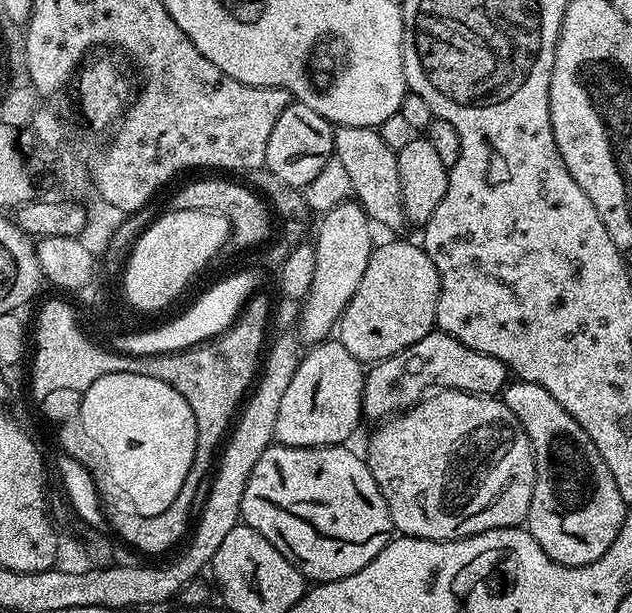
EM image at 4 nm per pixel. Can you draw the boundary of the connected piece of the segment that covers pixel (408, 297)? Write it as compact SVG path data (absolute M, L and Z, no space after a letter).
M418 241L378 243L371 251L357 292L353 292L353 300L339 318L337 341L364 364L377 363L385 355L417 344L436 329L440 288L437 268Z

